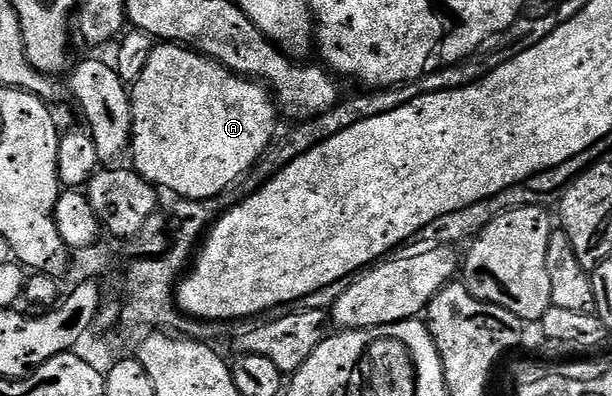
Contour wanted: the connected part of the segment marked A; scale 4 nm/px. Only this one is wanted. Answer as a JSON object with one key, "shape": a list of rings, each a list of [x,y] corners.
{"shape":[[[177,43],[153,46],[143,73],[132,85],[130,114],[134,121],[128,149],[134,152],[134,172],[159,190],[167,189],[175,198],[190,201],[212,200],[224,187],[240,179],[270,148],[275,140],[274,124],[280,121],[275,98],[267,86],[240,77],[225,65]]]}

